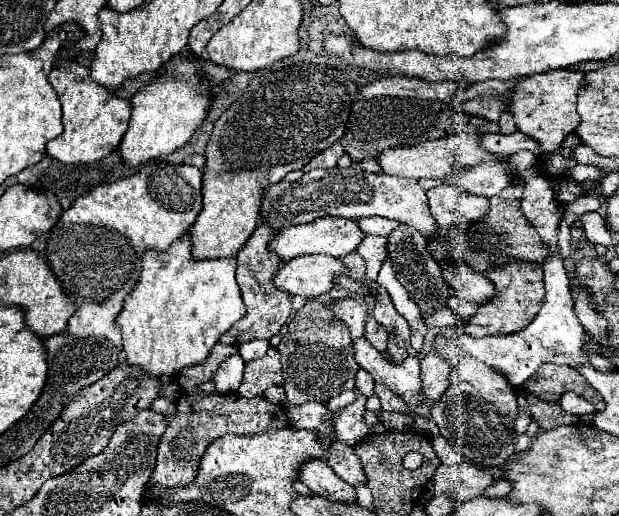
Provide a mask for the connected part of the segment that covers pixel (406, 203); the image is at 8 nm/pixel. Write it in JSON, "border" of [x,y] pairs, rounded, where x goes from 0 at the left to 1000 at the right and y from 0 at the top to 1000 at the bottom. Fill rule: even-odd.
{"border":[[[541,322],[535,329],[512,326],[489,337],[489,345],[480,353],[454,349],[441,360],[431,360],[418,399],[418,426],[438,438],[441,446],[470,442],[477,434],[506,430],[525,419],[544,419],[544,422],[619,419],[680,446],[687,461],[696,461],[706,450],[706,434],[696,422],[690,399],[687,368],[670,349],[586,333],[580,322],[567,322],[567,326]]]}

